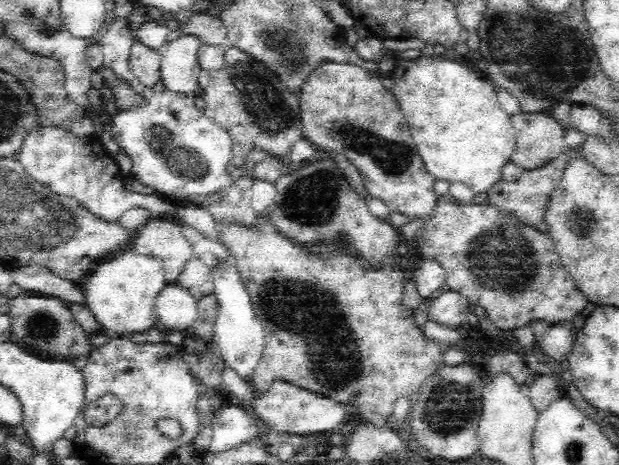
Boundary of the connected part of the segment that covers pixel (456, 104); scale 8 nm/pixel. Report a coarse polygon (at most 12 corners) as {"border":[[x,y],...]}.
{"border":[[436,54],[390,78],[434,180],[474,196],[516,150],[496,84]]}

